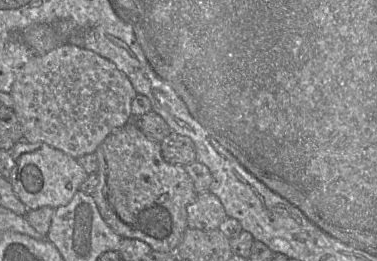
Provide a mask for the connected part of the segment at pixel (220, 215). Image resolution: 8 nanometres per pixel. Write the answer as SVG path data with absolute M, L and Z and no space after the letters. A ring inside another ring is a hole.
M210 191L197 193L188 205L187 225L190 228L213 230L228 217L220 199Z

